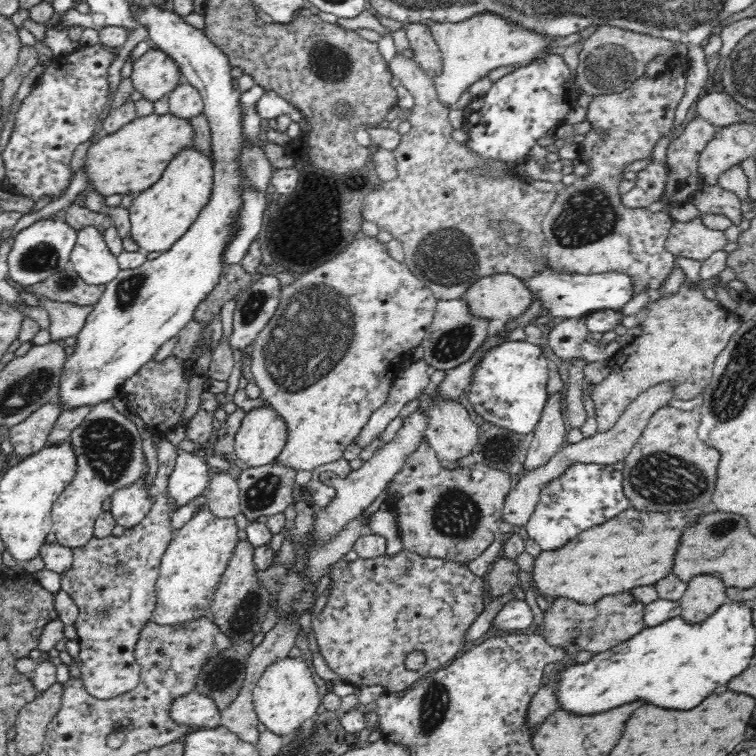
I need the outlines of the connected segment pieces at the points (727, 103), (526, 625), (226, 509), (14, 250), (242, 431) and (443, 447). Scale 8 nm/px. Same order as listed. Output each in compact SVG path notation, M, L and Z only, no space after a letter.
M726 92L704 93L696 102L697 117L714 127L726 127L739 122L738 103Z
M525 600L508 602L494 617L492 624L500 633L518 633L533 630L533 615Z
M216 471L207 487L204 498L207 499L208 509L214 515L220 518L234 517L241 512L240 487L236 476L230 475L229 472Z
M61 218L40 219L20 230L7 256L8 278L22 286L35 285L51 274L64 269L77 241L77 230Z
M270 404L246 411L234 440L233 456L242 467L270 464L287 443L285 420Z
M423 393L420 398L418 409L422 409L428 415L428 424L424 430L425 438L429 446L436 451L438 459L454 462L468 456L476 446L478 429L467 408L456 401L442 401L442 399L434 401L434 393L432 395Z

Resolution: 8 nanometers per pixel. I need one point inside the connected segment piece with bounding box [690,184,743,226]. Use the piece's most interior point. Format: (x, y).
(714, 199)

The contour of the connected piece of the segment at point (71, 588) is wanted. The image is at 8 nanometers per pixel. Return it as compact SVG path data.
M166 492L158 494L154 499L154 503L152 503L148 514L146 514L146 516L138 524L136 524L136 526L126 529L122 536L110 535L104 538L93 536L86 544L84 544L84 546L78 546L78 548L73 549L72 566L70 567L70 570L67 570L64 574L61 574L61 588L64 592L67 592L70 595L72 603L76 603L76 605L78 605L79 613L73 626L77 630L77 642L80 646L79 658L81 661L81 679L83 687L87 690L87 693L94 698L99 698L100 700L114 698L115 696L124 694L125 692L136 688L140 681L139 676L141 674L141 668L135 659L134 651L136 641L139 637L139 632L146 623L151 622L152 611L156 608L156 582L160 576L161 558L163 557L165 550L168 548L174 534L174 529L171 527L172 513L172 509L170 509L170 505L168 505L168 494Z

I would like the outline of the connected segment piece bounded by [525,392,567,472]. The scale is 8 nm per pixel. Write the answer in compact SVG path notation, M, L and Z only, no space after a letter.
M562 392L549 395L540 420L533 430L534 439L528 448L525 461L526 472L548 464L554 454L567 443L564 400Z

